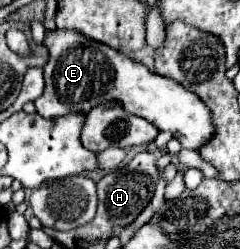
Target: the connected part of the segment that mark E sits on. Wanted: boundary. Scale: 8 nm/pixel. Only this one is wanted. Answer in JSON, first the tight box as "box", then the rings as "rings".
{"box":[35,31,213,151],"rings":[[[51,31],[43,43],[49,49],[49,63],[45,65],[45,91],[35,99],[41,117],[57,119],[73,111],[89,113],[101,103],[121,101],[129,113],[149,119],[159,131],[171,131],[185,149],[197,151],[213,137],[211,109],[177,81],[151,73],[145,65],[103,43],[93,43],[75,31]]]}

